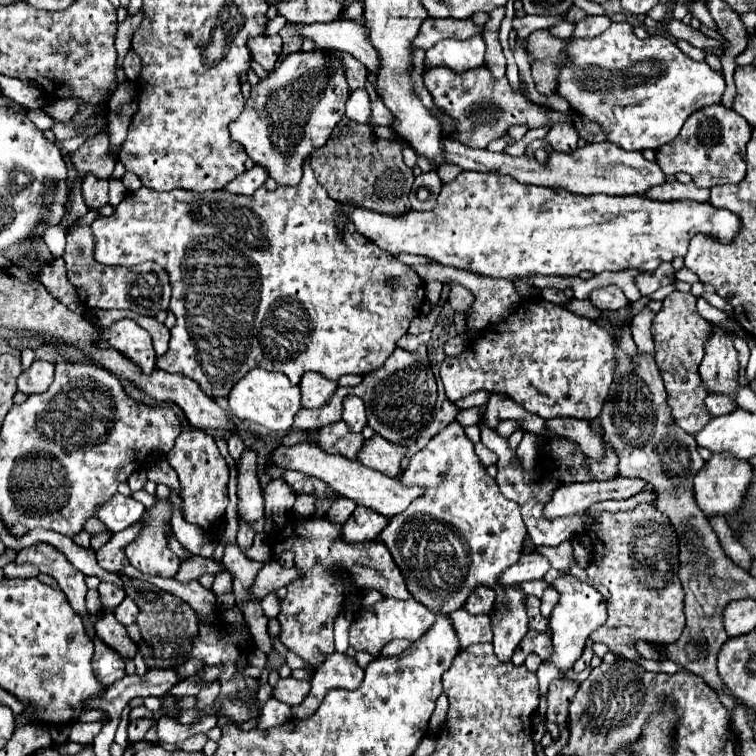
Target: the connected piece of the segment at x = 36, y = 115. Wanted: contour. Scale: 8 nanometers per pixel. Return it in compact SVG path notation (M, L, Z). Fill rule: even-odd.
M36 109L36 111L28 111L28 117L30 121L40 129L40 131L48 131L54 127L54 119L50 115L46 115L42 109Z

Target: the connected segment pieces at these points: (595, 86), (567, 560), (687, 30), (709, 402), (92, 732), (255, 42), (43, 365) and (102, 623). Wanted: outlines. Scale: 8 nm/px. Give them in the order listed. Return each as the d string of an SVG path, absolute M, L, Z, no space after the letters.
M612 23L598 37L576 39L568 43L564 39L554 39L546 29L540 29L528 37L528 53L530 59L546 59L556 57L562 49L566 49L568 61L562 65L556 93L568 99L574 111L586 115L590 121L600 123L608 133L608 141L628 151L644 151L644 149L656 151L662 145L670 143L680 133L684 121L692 113L696 113L706 105L720 103L726 89L726 81L720 71L712 69L706 61L692 61L670 39L666 37L638 39L632 31L634 27L630 23Z
M564 541L558 547L536 547L534 551L540 553L542 557L546 557L554 569L564 574L568 574L572 569L572 565L576 565L570 541Z
M672 19L672 21L666 25L666 33L670 33L670 35L676 37L676 39L686 39L688 43L692 43L694 47L700 47L700 49L712 49L712 47L724 49L724 43L722 43L722 41L710 39L710 37L702 35L700 31L696 31L694 27L684 25L682 21L676 21L676 19Z
M708 395L706 397L706 407L708 407L708 413L712 417L718 417L718 415L726 415L730 413L732 409L736 409L736 401L726 401L726 397L714 397L714 395Z
M109 717L103 721L94 723L76 722L72 725L69 740L81 744L92 743L96 735L98 735L100 730L107 724L108 721Z
M258 35L248 41L248 49L256 63L260 63L266 71L272 71L282 53L282 37L280 35L274 35L274 37Z
M34 361L28 371L18 377L18 391L26 395L42 393L50 387L54 379L54 365L48 361Z
M102 609L98 613L94 627L96 627L96 637L100 641L106 641L106 645L112 645L112 649L118 651L120 657L134 659L138 645L136 645L136 641L130 639L130 635L126 633L126 627L116 621L116 617L110 609Z

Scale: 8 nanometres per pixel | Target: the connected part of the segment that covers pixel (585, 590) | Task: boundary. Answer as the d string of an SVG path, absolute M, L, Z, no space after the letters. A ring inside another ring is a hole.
M562 575L552 583L552 587L558 591L560 601L554 607L552 617L550 617L550 635L552 635L552 641L554 641L554 655L548 661L544 661L538 669L540 697L546 695L546 689L548 689L550 681L564 677L564 671L570 669L574 665L574 661L582 655L582 649L588 643L588 635L592 631L596 631L606 621L606 601L588 583L582 583L574 575Z

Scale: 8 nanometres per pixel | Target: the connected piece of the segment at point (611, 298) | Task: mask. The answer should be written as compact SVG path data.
M614 285L596 289L594 293L590 293L590 301L598 309L608 309L608 311L616 311L616 309L622 309L622 307L628 305L626 295L618 287L614 287Z

